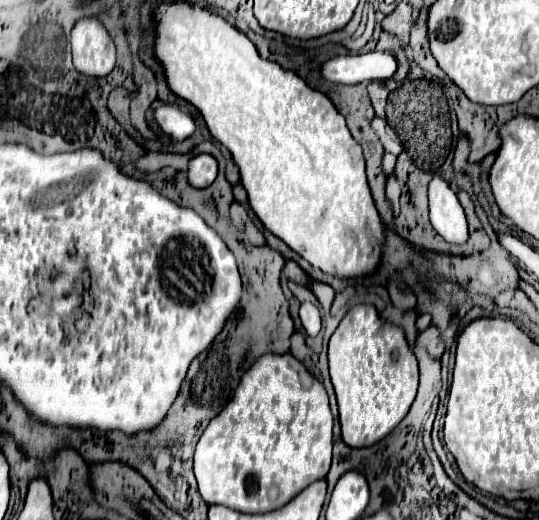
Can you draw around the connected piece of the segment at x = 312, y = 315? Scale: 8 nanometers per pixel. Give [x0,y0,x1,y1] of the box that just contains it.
[299,303,321,337]

